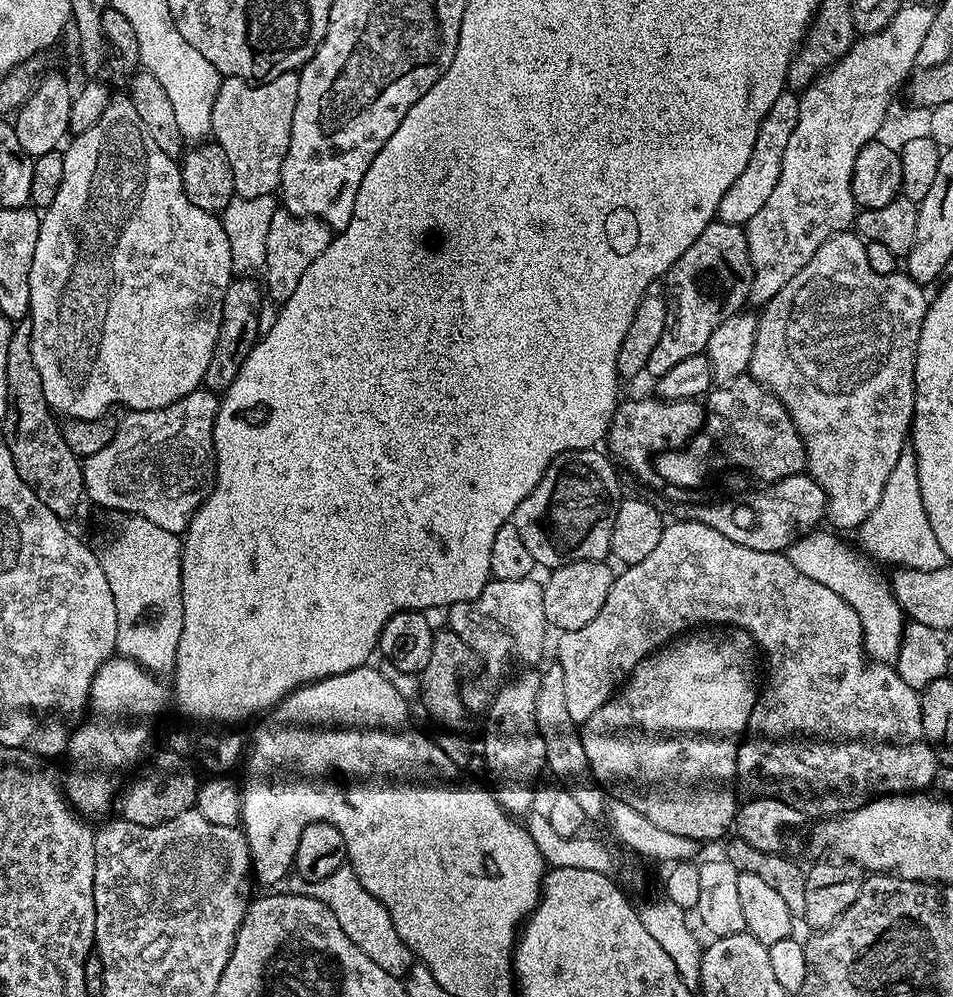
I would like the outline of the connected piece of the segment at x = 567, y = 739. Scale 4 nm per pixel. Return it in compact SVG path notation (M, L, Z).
M555 662L545 671L541 671L538 696L535 703L535 717L537 730L546 744L547 771L556 775L556 780L561 789L574 796L575 801L582 806L583 813L589 821L596 820L605 815L606 792L594 779L590 770L590 762L586 758L586 750L582 747L580 728L570 718L566 703L566 685L562 679L562 666Z

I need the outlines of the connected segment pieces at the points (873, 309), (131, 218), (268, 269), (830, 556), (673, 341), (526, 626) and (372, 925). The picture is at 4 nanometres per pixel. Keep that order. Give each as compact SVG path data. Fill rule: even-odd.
M855 231L835 232L826 242L822 242L822 246L818 246L818 254L814 254L814 258L810 258L810 262L806 262L806 266L802 266L802 270L798 270L798 274L794 274L794 278L790 278L790 282L786 282L786 286L782 286L782 290L778 290L778 294L774 294L774 298L770 298L768 304L763 305L762 311L759 313L756 321L756 337L754 338L754 354L750 354L750 366L748 372L753 380L757 380L759 384L764 385L768 391L774 393L782 402L782 406L786 406L786 410L790 414L790 418L794 422L794 426L798 430L798 434L804 443L804 455L806 457L806 472L812 477L814 482L818 482L818 486L824 488L824 493L828 499L828 507L826 509L827 523L832 523L833 529L836 528L852 528L859 529L860 524L866 518L870 518L870 514L874 514L874 506L878 506L878 502L882 499L882 490L886 486L886 481L890 479L890 473L894 470L894 466L898 463L898 454L902 454L902 450L909 443L910 429L912 426L912 415L914 414L914 398L916 397L916 351L918 350L918 338L922 330L922 322L926 318L926 310L928 309L930 300L926 295L925 289L921 285L916 284L908 279L907 275L897 274L894 276L879 276L874 274L874 270L870 270L870 262L866 262L866 243L856 235Z
M113 95L102 118L98 118L98 122L94 122L94 126L90 126L90 130L81 136L72 136L63 154L62 186L54 202L43 209L38 246L34 246L34 262L30 266L28 316L32 321L34 366L38 366L38 374L42 377L42 394L46 394L46 402L53 413L70 420L101 419L107 413L104 411L115 404L125 404L125 409L133 412L170 406L178 402L178 398L197 391L203 385L206 366L210 366L210 358L214 354L214 342L218 342L218 326L222 326L222 302L234 279L229 239L223 230L221 217L206 210L198 210L198 206L186 198L179 163L158 150L154 138L150 138L146 126L142 126L142 118L138 118L138 110L134 110L127 95Z
M283 210L276 211L266 237L266 256L262 269L262 284L271 303L282 305L290 298L290 294L294 294L294 290L298 290L298 278L302 278L310 262L314 262L314 258L318 258L318 254L322 254L326 246L330 246L333 235L332 229L320 220L309 216L295 216Z
M817 530L801 536L799 540L786 549L789 562L806 578L830 586L858 614L858 622L864 631L864 651L873 661L895 661L900 643L904 637L906 617L898 602L892 596L887 579L884 580L868 565L864 556L859 556L844 540L839 540L831 531Z
M719 218L706 226L706 230L698 234L694 246L690 246L690 250L686 250L686 254L682 254L666 273L666 295L666 330L650 353L646 369L652 378L666 374L666 370L678 366L678 362L704 352L716 327L745 307L752 295L752 263L744 228L739 224L727 224Z
M536 578L514 582L489 579L488 585L482 590L482 594L478 594L478 598L463 600L447 609L447 627L455 632L461 642L468 645L477 657L481 656L488 663L488 672L492 676L503 674L504 663L511 656L517 656L524 666L536 666L534 664L539 662L540 655L544 652L544 631L549 631L550 628L542 606L543 589L543 583L539 579L536 581Z
M345 866L334 870L334 874L329 874L327 878L308 884L306 892L322 902L330 910L330 914L334 914L334 918L338 918L342 934L346 934L346 938L350 938L350 942L354 942L354 946L358 946L358 950L362 950L362 954L370 958L370 962L382 966L382 970L386 970L386 974L391 976L407 976L408 969L414 963L412 951L408 949L406 942L402 942L402 938L398 938L398 930L394 930L394 922L386 906L382 906L382 902L378 902L378 898L374 898L366 890L366 886L362 886L362 882L358 882L358 874L354 874L352 868Z

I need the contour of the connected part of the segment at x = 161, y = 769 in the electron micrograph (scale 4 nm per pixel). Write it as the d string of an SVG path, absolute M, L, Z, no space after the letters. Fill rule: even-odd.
M169 750L158 753L152 764L145 763L139 769L141 772L125 786L124 797L118 800L119 815L138 826L149 828L170 822L170 818L178 818L178 814L183 812L193 811L198 787L197 769L192 769L188 762L185 757Z

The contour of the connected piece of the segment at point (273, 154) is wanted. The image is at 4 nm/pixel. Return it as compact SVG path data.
M299 71L287 72L267 82L249 82L237 76L226 76L220 81L218 98L214 98L211 135L215 143L226 150L230 166L234 166L236 196L242 199L273 195L280 187L282 162L290 146L290 126L294 122L294 106L298 102Z

